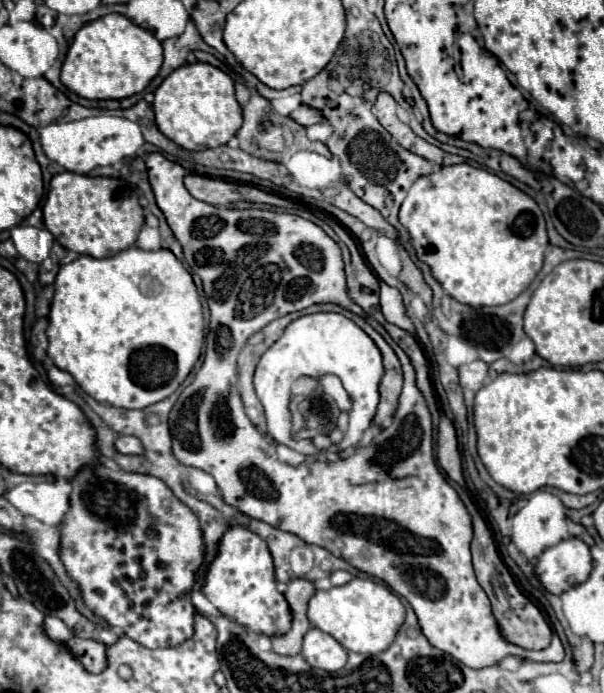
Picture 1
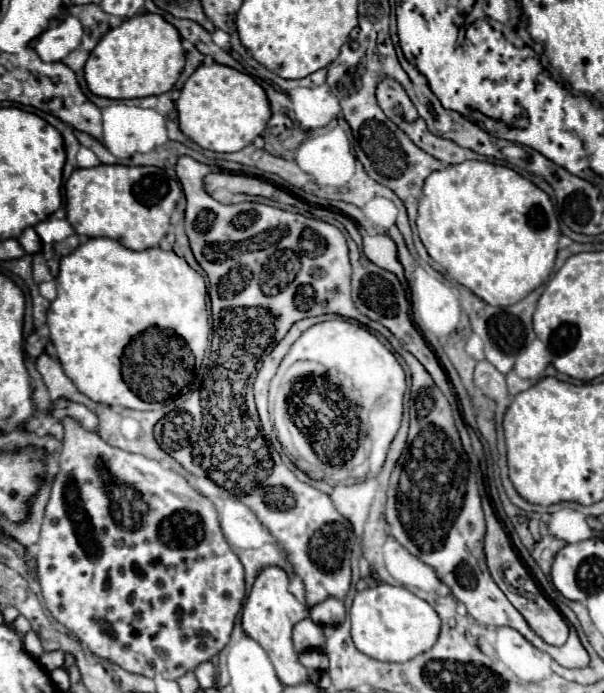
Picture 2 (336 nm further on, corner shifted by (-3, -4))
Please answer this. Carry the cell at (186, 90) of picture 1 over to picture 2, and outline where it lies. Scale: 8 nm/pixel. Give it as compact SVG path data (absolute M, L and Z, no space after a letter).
M220 63L200 65L184 83L176 107L182 133L202 149L218 153L244 149L266 129L272 117L266 91L250 75Z

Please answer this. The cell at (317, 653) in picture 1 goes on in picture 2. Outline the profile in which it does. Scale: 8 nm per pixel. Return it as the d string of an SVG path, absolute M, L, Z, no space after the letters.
M304 619L294 625L292 639L294 639L294 647L298 653L308 651L308 649L322 649L322 645L326 641L322 627L310 619Z

